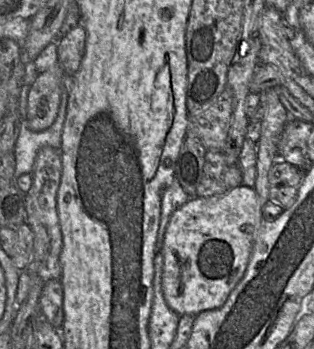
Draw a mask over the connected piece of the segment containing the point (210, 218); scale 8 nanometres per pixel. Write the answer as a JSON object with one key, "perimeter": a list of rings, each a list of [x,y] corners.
{"perimeter":[[[239,185],[211,197],[192,197],[176,209],[165,229],[162,290],[167,305],[179,316],[217,309],[243,277],[262,213],[254,188]]]}

